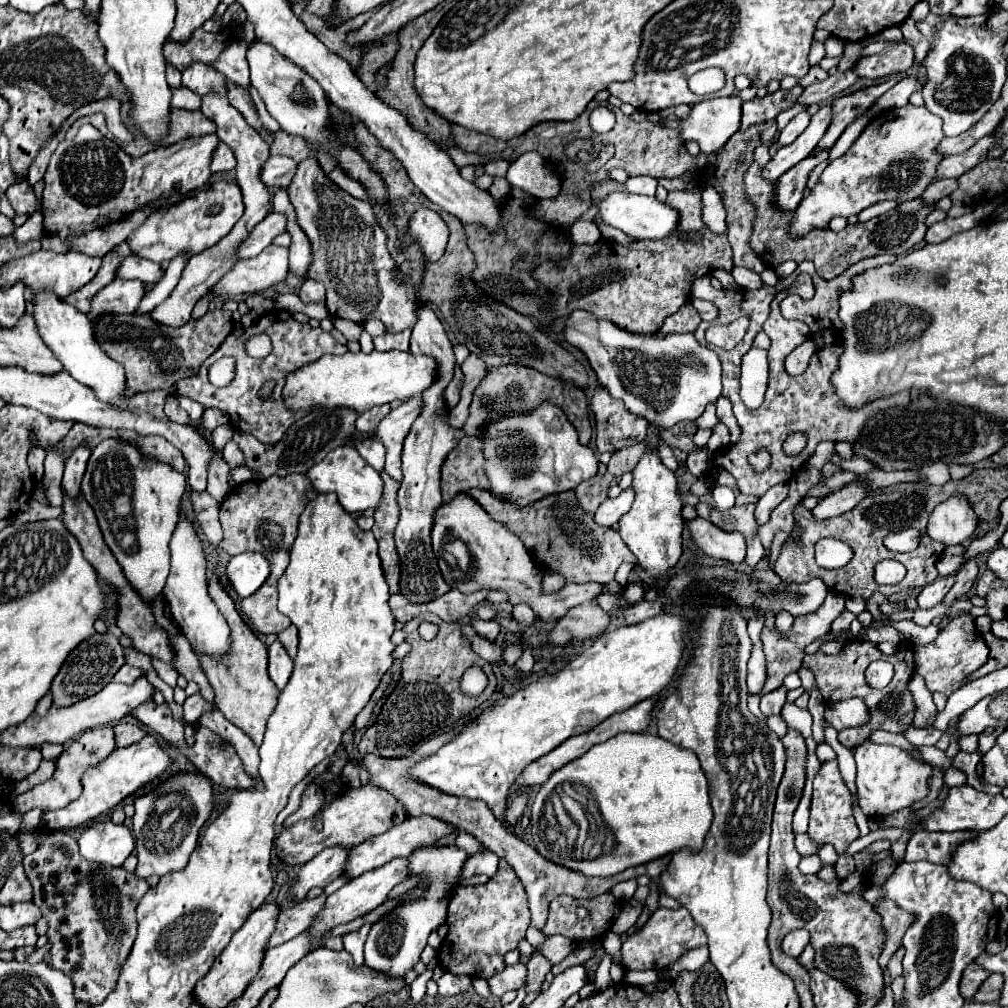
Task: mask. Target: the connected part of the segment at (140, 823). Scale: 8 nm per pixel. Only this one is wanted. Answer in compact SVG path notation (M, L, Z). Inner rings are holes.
M179 772L161 782L157 788L139 796L135 800L133 816L133 834L139 858L135 874L139 878L149 878L153 874L163 876L173 870L181 870L187 864L189 854L195 850L199 830L211 818L213 808L213 782L195 772Z

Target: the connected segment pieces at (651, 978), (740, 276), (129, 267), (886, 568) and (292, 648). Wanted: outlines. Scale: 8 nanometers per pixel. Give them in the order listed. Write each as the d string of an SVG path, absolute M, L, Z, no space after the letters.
M627 970L627 972L625 972L625 982L631 984L631 986L655 984L655 982L659 982L659 978L661 978L661 972L657 972L657 970L641 970L641 972L637 972L637 970Z
M733 268L731 274L737 280L737 284L743 286L743 288L759 288L759 286L763 286L761 276L751 272L751 270L747 270L747 268Z
M135 256L123 258L123 262L117 268L117 278L123 278L123 280L159 282L161 276L163 276L163 272L161 272L161 266L157 262L135 258Z
M883 560L875 567L874 579L879 585L900 583L906 574L906 568L898 561Z
M289 626L289 628L283 630L277 638L279 638L279 642L283 644L283 648L287 650L287 654L289 654L291 658L295 658L295 654L297 654L297 628L295 628L295 626Z

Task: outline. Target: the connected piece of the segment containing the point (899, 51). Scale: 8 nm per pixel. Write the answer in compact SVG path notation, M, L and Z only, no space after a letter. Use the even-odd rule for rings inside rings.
M901 42L879 54L861 58L861 62L855 66L855 74L859 78L877 80L877 78L903 74L905 70L911 68L911 64L913 64L913 48L905 42Z

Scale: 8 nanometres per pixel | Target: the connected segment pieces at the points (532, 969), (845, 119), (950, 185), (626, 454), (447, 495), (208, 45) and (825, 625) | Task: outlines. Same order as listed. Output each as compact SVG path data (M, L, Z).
M533 954L527 968L527 992L541 992L541 984L545 982L547 972L551 972L551 962L541 954Z
M891 78L883 84L869 86L869 88L863 88L859 92L853 92L853 94L847 94L847 96L833 100L833 104L831 104L831 110L833 110L831 126L827 128L827 134L823 134L823 138L819 140L819 146L811 154L817 154L819 150L829 150L833 146L833 142L841 136L841 132L847 128L847 124L851 124L863 110L867 110L893 84L897 84L897 78Z
M947 178L947 180L939 180L939 182L933 182L927 192L923 192L923 202L937 202L945 196L949 196L953 190L957 188L957 180L955 178Z
M635 444L635 446L631 446L631 448L625 448L625 450L619 450L619 452L615 452L613 456L611 456L611 462L609 462L609 466L607 466L607 472L611 474L611 476L621 476L621 474L625 474L625 472L633 472L633 468L635 468L635 464L639 462L639 458L643 456L643 454L647 454L647 452L657 452L657 446L655 448L651 448L651 446L647 446L647 444Z
M461 438L459 444L447 454L443 466L441 466L441 494L443 502L451 500L453 494L459 494L469 488L485 488L489 490L495 498L505 498L497 496L491 490L491 482L483 470L483 442L477 438Z
M197 28L187 42L175 42L167 38L165 42L165 58L177 68L183 70L193 62L205 62L211 64L225 48L231 44L231 34L209 34L201 28Z
M829 592L825 602L819 606L819 610L811 612L811 614L805 614L805 616L799 616L795 618L793 626L789 632L781 632L777 628L763 628L761 632L761 642L763 642L763 652L765 652L765 658L767 658L767 682L763 686L763 690L759 692L759 696L775 690L777 686L783 684L783 678L791 672L797 672L801 668L801 660L805 656L805 646L811 644L813 640L817 640L819 636L827 634L831 630L831 622L845 610L845 596L843 594L835 594L835 592Z

